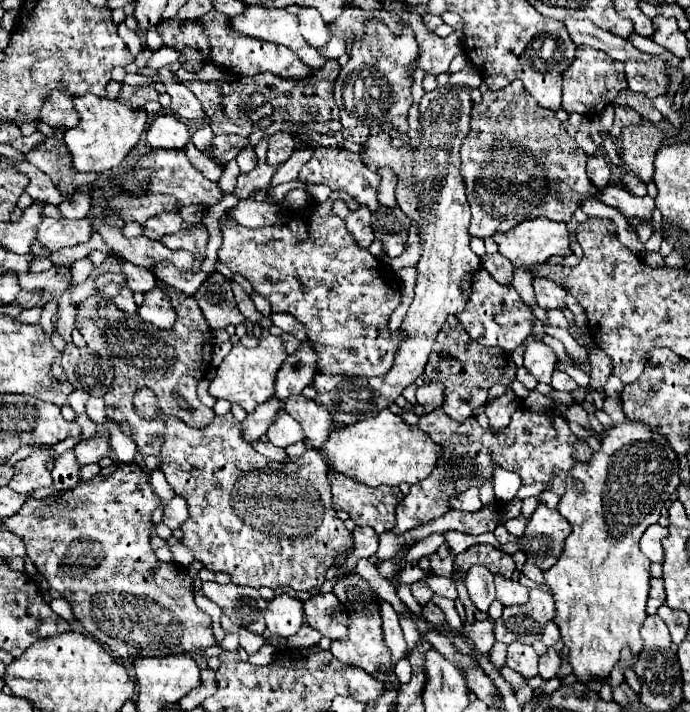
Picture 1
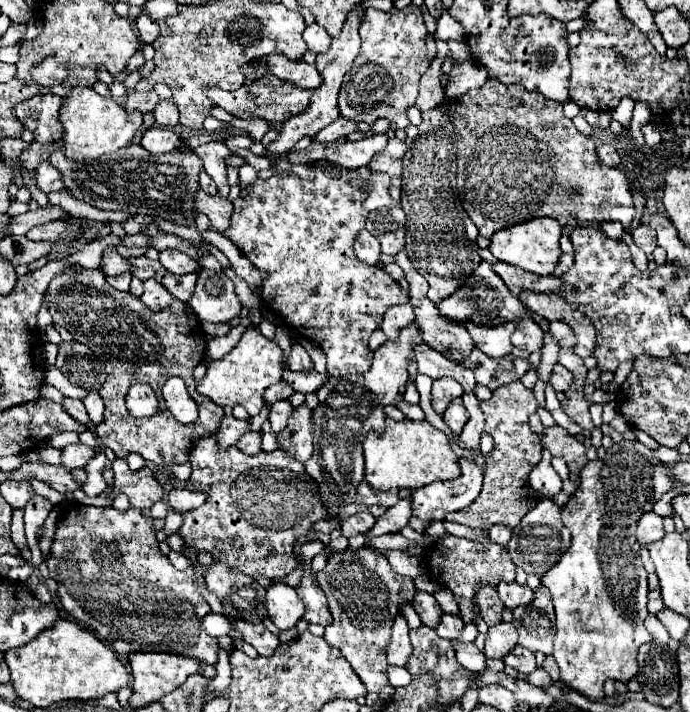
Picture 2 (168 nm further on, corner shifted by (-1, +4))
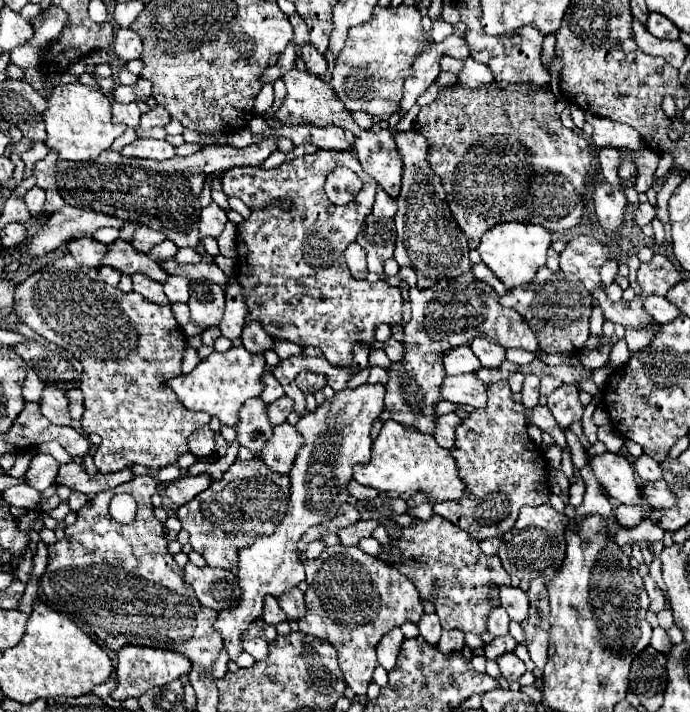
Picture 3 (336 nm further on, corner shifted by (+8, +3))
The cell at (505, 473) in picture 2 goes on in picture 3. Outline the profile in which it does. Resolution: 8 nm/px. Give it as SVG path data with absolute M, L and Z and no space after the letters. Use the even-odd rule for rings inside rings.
M506 380L488 386L486 408L474 410L456 428L456 442L450 448L458 460L458 474L466 482L466 492L458 502L434 504L432 510L466 530L476 540L496 538L512 530L522 506L550 502L548 462L544 450L526 434L524 406L516 404Z

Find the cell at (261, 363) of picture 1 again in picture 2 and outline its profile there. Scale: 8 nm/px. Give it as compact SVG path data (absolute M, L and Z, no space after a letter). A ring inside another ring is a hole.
M249 325L239 343L217 361L211 361L207 367L207 375L201 383L197 383L197 393L209 397L217 405L233 407L243 405L249 415L257 415L265 403L263 393L269 385L277 383L283 375L283 353L275 341L269 341L261 335L257 325Z

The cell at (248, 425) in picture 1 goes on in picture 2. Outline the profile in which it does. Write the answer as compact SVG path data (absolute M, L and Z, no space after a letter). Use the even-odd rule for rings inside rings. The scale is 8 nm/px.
M227 415L221 421L221 427L217 431L217 439L223 447L225 445L229 447L229 445L235 445L237 439L241 439L247 431L251 431L251 421L249 419L235 419L233 415Z

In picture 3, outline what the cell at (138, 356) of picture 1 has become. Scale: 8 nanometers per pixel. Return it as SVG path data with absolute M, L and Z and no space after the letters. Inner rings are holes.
M66 254L64 258L34 272L16 288L16 316L48 342L68 350L82 364L80 390L84 392L82 430L96 432L102 438L94 454L94 464L100 472L118 472L128 464L144 464L148 468L164 468L176 464L178 456L188 452L188 436L210 422L208 414L186 410L164 386L166 378L180 376L186 336L172 318L170 306L156 306L136 292L122 292L100 280L98 270L80 266Z

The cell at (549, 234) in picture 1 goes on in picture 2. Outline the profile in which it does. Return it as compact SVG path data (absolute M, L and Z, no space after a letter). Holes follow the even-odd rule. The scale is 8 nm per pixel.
M537 217L537 219L497 231L491 237L489 249L499 261L505 261L509 265L515 265L519 269L525 269L537 275L553 275L553 269L557 267L557 261L563 255L559 247L559 239L561 239L561 225L553 221L553 217Z

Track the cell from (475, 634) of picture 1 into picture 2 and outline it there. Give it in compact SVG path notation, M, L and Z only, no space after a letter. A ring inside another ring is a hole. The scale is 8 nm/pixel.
M497 623L489 627L485 639L485 655L489 659L503 659L517 645L517 633L511 623Z

